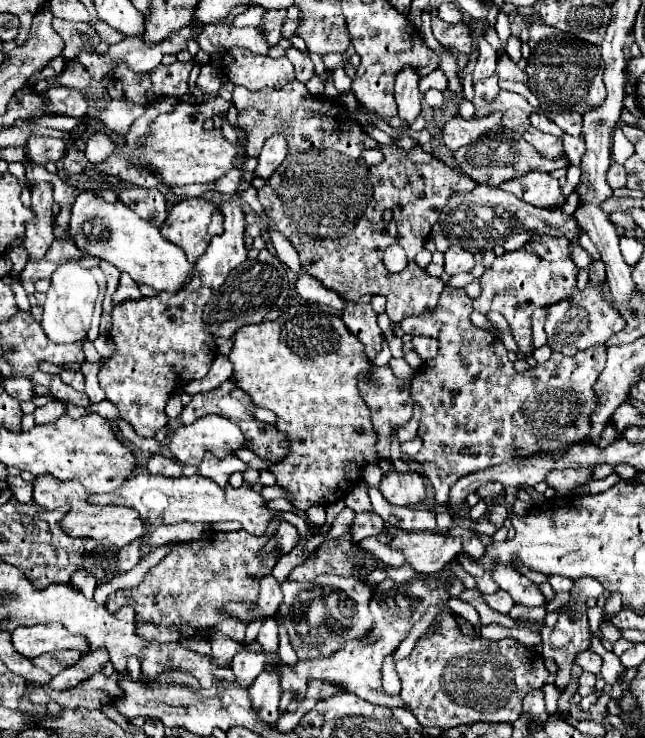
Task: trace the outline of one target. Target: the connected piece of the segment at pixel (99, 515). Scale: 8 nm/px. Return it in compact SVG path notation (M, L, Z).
M40 475L34 481L34 501L42 509L56 509L64 505L70 507L70 513L66 513L62 525L74 537L92 537L100 543L112 545L114 549L122 549L124 545L142 539L146 535L148 525L134 509L118 505L92 505L88 499L90 491L86 491L84 485L80 485L80 481L58 481L52 475Z

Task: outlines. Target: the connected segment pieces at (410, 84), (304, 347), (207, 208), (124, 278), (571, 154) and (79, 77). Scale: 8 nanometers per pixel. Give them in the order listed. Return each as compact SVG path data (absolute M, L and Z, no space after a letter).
M404 65L404 69L398 71L396 83L394 83L394 95L398 103L398 115L412 123L420 115L420 91L418 91L420 75L416 73L416 67Z
M298 303L298 309L290 307L286 311L280 313L280 317L276 321L266 321L266 323L258 323L258 325L246 325L244 329L240 329L240 333L236 333L234 337L234 347L228 355L228 359L234 363L234 377L236 377L236 385L260 407L266 407L270 411L274 411L274 415L278 417L276 421L276 427L288 435L290 439L290 451L288 455L276 463L270 471L276 475L278 479L278 485L286 487L292 497L294 497L294 507L298 507L300 511L306 511L308 507L312 505L326 505L326 503L334 503L338 499L344 499L350 491L346 489L354 489L360 479L362 479L362 469L368 465L368 463L378 463L378 453L376 453L376 431L372 429L372 421L370 421L370 409L366 405L366 401L360 397L358 393L358 377L360 375L366 375L370 373L372 369L372 363L370 359L366 359L366 353L364 353L364 345L358 341L358 337L354 337L348 327L344 325L344 321L334 315L334 313L326 313L322 311L316 303Z
M186 197L176 203L160 231L168 241L180 245L186 257L194 263L204 255L210 239L224 233L224 217L214 201L204 197Z
M122 273L122 275L120 275L118 289L116 289L114 295L112 295L112 303L118 305L118 303L122 303L122 301L128 301L128 299L140 299L140 297L142 297L142 293L140 293L138 285L136 285L126 273Z
M564 135L564 153L570 161L570 165L580 165L580 159L584 155L584 139L582 137L572 137L572 135Z
M66 59L66 65L62 69L62 73L58 73L54 79L50 79L48 83L52 85L64 85L64 87L74 87L84 91L90 83L90 75L86 71L86 67L78 61L78 59Z

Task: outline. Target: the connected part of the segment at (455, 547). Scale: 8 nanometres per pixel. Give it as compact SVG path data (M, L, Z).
M432 531L398 533L392 537L392 547L400 549L406 555L406 563L412 565L418 573L430 575L460 555L462 539Z

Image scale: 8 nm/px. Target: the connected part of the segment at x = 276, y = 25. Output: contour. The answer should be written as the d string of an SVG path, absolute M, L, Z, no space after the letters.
M276 9L276 11L268 11L264 21L262 21L262 29L266 31L266 39L270 45L276 45L282 37L282 25L284 25L284 17L286 17L286 9Z

